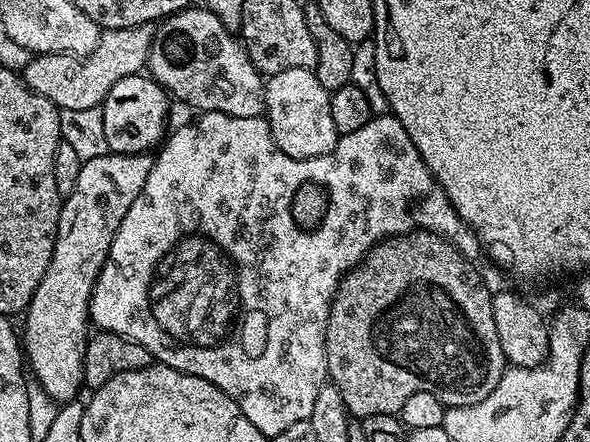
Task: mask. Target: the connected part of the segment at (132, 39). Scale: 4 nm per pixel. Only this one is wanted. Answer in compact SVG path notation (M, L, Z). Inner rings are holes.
M154 24L138 25L128 29L108 29L100 32L97 47L84 57L71 57L67 53L41 53L32 56L21 71L24 83L37 95L45 95L60 110L84 110L102 106L113 91L113 83L144 72L151 44L155 38Z

